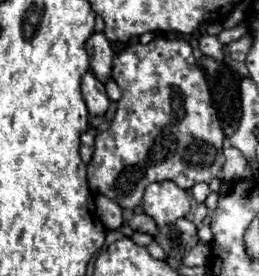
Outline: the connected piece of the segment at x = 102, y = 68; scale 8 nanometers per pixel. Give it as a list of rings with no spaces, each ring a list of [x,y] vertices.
[[[92,33],[88,37],[88,41],[84,43],[84,47],[86,47],[86,53],[90,57],[92,73],[102,83],[106,83],[110,79],[110,75],[112,75],[112,57],[114,57],[106,35],[104,33]]]

